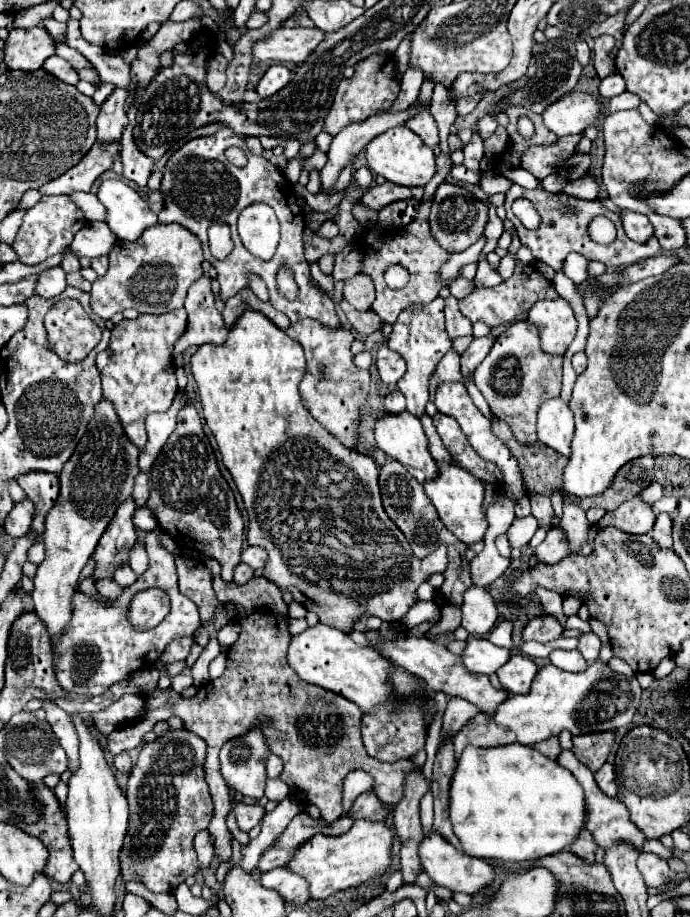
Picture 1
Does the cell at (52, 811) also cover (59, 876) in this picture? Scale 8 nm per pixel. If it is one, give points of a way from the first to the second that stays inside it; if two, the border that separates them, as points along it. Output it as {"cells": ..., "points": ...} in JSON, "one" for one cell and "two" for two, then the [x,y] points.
{"cells":"one","points":[[55,832],[67,849]]}

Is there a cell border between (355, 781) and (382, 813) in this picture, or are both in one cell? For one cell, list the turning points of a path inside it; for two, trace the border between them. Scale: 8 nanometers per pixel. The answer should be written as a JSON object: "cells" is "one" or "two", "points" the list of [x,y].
{"cells":"two","points":[[347,814],[352,809],[352,806],[354,805],[356,798],[358,798],[360,794],[363,794],[364,792],[369,792],[371,789],[373,789]]}

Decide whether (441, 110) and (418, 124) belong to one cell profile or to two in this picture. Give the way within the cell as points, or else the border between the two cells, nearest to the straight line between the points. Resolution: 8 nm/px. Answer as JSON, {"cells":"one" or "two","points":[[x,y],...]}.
{"cells":"two","points":[[429,106],[433,118],[437,121],[437,127],[439,130],[439,144]]}

